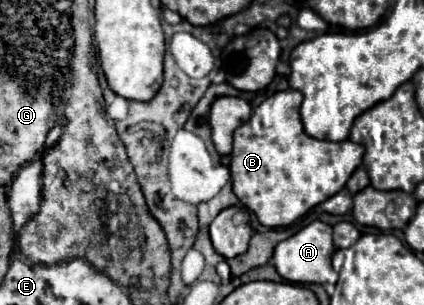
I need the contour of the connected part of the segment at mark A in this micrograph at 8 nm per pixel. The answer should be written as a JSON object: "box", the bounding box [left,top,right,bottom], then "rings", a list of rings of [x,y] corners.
{"box":[272,221,338,285],"rings":[[[312,221],[310,225],[306,225],[304,229],[300,229],[292,237],[276,245],[272,263],[280,273],[280,277],[290,283],[332,283],[334,285],[338,279],[338,273],[332,269],[332,263],[330,263],[332,253],[334,253],[332,227],[322,221]]]}

